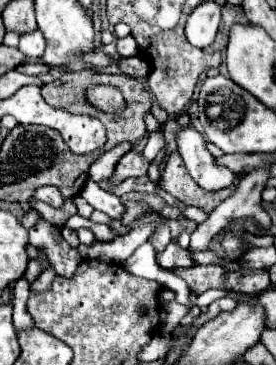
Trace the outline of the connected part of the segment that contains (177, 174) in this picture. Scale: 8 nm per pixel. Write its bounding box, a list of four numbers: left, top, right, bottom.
[159,152,235,212]

